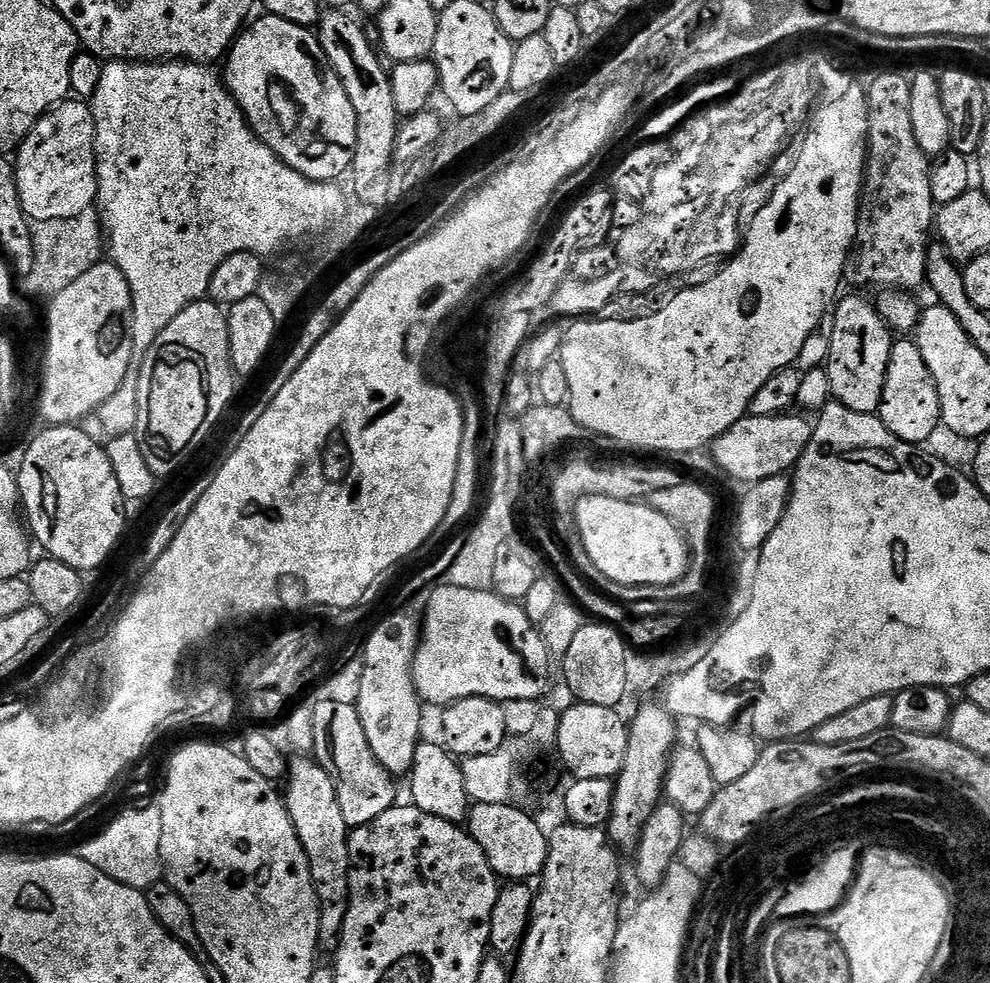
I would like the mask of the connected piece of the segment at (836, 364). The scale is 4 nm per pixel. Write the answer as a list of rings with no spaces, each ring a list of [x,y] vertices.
[[[852,295],[856,296],[848,296],[844,301],[841,299],[830,316],[832,337],[828,340],[828,364],[826,363],[828,386],[835,403],[855,412],[876,414],[879,413],[882,402],[894,333],[884,317],[877,312],[871,299],[863,300],[860,297],[863,295]]]

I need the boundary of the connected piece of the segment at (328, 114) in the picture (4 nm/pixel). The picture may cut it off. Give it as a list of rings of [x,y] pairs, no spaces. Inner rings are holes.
[[[271,14],[261,17],[261,20],[253,19],[228,49],[228,65],[222,71],[224,84],[236,99],[236,105],[243,110],[249,126],[266,146],[270,146],[270,150],[274,150],[279,160],[286,162],[286,166],[311,180],[339,181],[339,176],[344,176],[351,169],[355,156],[355,110],[350,98],[323,53],[313,29],[286,22],[286,18]]]

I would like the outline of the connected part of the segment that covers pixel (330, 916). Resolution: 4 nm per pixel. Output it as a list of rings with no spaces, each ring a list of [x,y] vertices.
[[[307,755],[291,757],[288,762],[285,804],[302,848],[310,863],[311,880],[319,900],[319,942],[321,951],[334,954],[339,944],[341,926],[344,925],[349,904],[349,848],[350,829],[337,804],[336,787],[332,776],[319,761]]]

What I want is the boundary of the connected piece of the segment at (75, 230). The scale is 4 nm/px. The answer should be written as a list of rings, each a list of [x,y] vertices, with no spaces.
[[[95,207],[87,208],[78,218],[53,218],[45,222],[33,221],[31,225],[35,262],[30,272],[25,273],[18,282],[18,290],[25,297],[56,296],[103,259],[106,238],[99,211]]]

